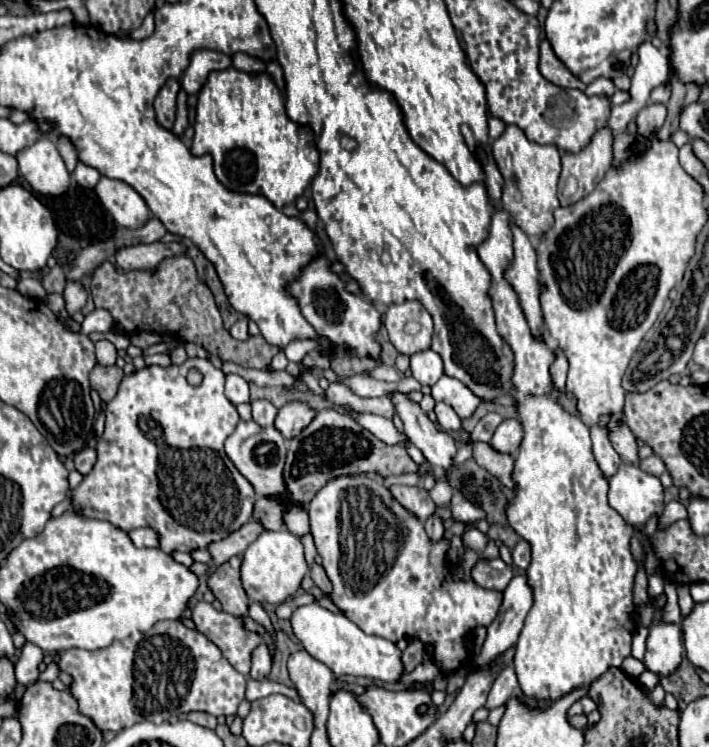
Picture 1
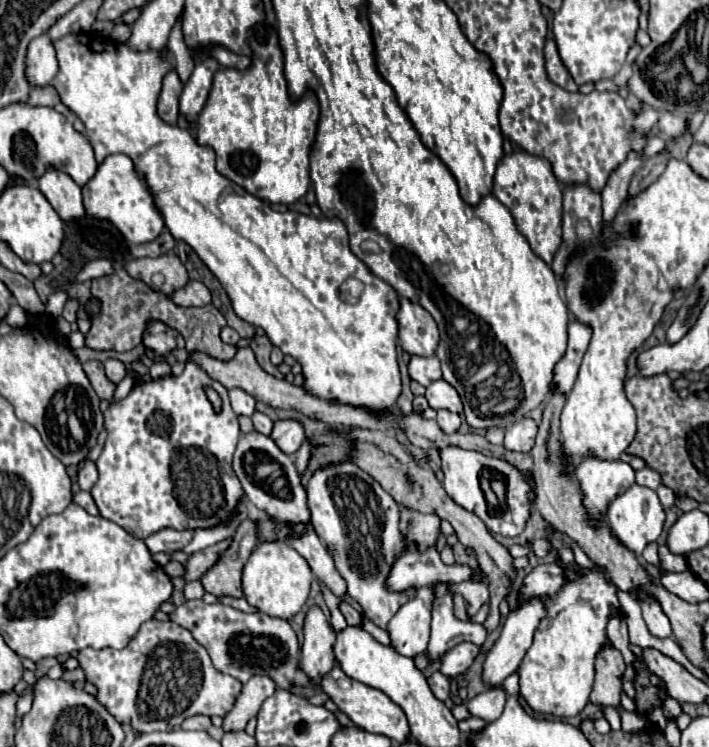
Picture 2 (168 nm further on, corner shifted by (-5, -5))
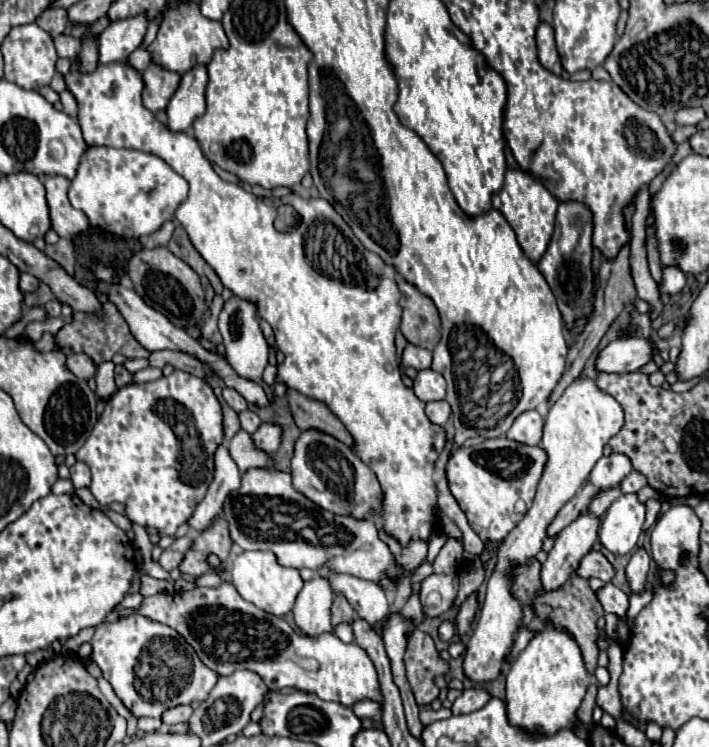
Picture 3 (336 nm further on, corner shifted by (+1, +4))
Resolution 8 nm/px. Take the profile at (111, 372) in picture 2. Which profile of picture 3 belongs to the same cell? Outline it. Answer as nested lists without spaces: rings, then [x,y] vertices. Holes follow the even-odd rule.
[[[104,362],[96,370],[96,396],[98,400],[108,400],[116,392],[114,384],[114,364]]]

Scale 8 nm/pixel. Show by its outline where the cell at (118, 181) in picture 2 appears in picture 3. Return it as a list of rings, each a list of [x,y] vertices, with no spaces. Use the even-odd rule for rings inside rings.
[[[90,146],[78,164],[70,184],[70,204],[82,210],[92,226],[124,238],[140,238],[156,232],[170,220],[188,196],[188,182],[162,158],[138,150]]]

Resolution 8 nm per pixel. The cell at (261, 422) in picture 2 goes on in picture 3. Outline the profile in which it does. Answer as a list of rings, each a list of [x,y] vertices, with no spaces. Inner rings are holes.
[[[246,410],[246,412],[240,414],[240,424],[242,424],[242,428],[244,428],[248,434],[252,434],[252,432],[258,430],[258,426],[260,426],[262,422],[260,422],[260,418],[258,418],[252,410]]]

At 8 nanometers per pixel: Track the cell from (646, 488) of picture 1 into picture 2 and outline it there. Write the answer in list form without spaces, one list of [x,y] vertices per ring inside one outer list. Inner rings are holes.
[[[634,483],[630,489],[626,489],[622,495],[618,495],[618,497],[610,503],[606,515],[608,515],[608,525],[610,525],[612,533],[614,533],[628,549],[632,549],[638,557],[642,555],[642,549],[644,549],[648,543],[652,543],[652,541],[656,541],[656,539],[660,537],[662,527],[664,527],[664,519],[666,519],[664,507],[662,507],[662,503],[660,503],[656,491],[650,489],[650,487],[642,487],[642,485],[638,485],[638,483]]]

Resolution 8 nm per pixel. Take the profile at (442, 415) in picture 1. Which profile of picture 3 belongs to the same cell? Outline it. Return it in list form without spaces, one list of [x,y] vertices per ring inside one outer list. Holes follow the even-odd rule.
[[[436,400],[436,402],[426,402],[426,416],[434,422],[444,426],[448,416],[450,416],[450,404],[446,400]]]

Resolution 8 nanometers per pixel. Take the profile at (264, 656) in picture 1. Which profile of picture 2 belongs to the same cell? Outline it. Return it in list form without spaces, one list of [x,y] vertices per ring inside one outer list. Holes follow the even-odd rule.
[[[254,675],[244,685],[240,697],[234,703],[234,709],[224,717],[224,731],[240,731],[246,727],[246,723],[258,715],[260,705],[264,699],[274,695],[276,683],[268,675]]]

